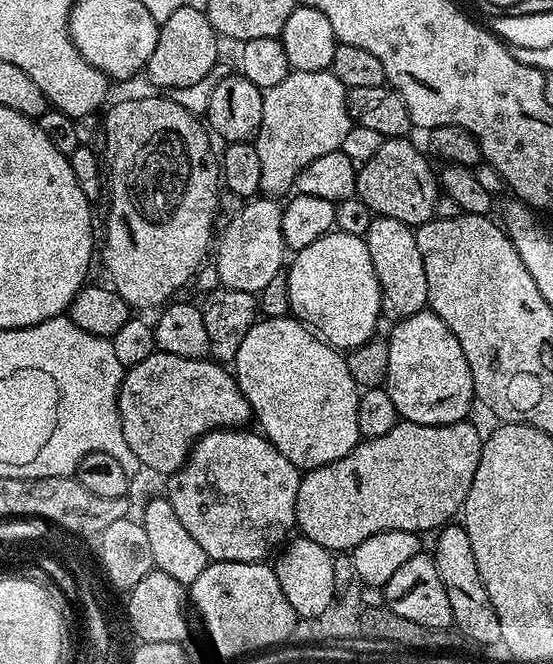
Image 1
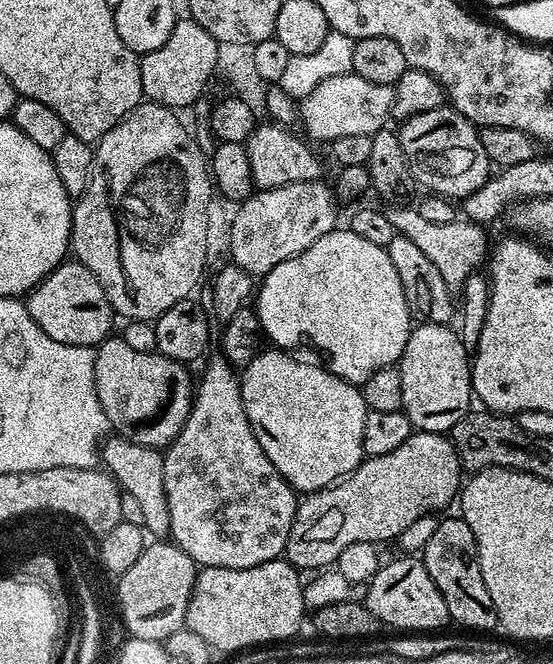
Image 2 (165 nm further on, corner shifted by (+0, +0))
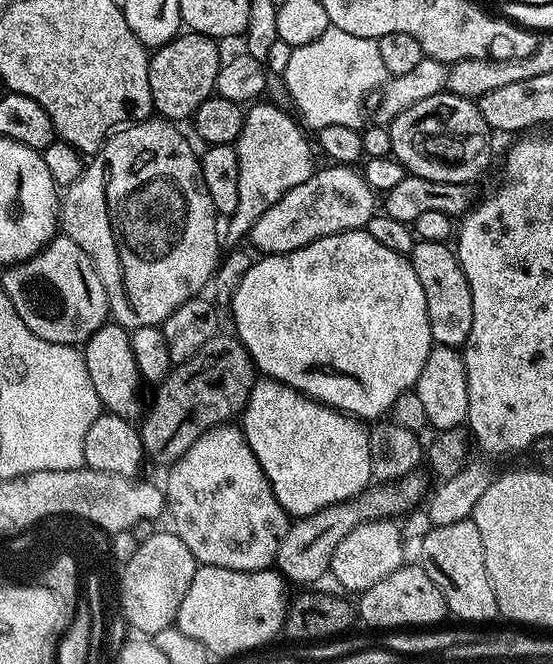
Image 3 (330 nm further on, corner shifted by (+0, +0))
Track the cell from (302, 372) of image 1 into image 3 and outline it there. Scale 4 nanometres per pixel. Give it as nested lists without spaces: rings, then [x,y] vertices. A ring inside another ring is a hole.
[[[257,379],[242,413],[244,437],[289,517],[309,516],[359,496],[373,483],[368,428],[277,380]]]

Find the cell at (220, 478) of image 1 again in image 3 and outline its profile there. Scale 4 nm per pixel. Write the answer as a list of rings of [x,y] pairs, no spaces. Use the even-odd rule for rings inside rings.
[[[229,422],[212,428],[167,472],[168,484],[163,485],[166,512],[169,517],[172,515],[171,527],[186,542],[197,565],[239,572],[263,572],[275,565],[278,546],[282,546],[282,538],[288,533],[290,517],[282,510],[278,498],[274,498],[262,466],[258,466],[258,458],[254,458],[254,450],[246,442],[243,427]]]

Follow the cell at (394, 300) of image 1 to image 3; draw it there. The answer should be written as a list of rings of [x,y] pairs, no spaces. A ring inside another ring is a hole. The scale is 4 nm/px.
[[[416,240],[410,253],[412,269],[418,274],[422,294],[426,294],[426,310],[430,318],[433,341],[441,348],[459,349],[470,334],[474,322],[474,306],[466,274],[456,260],[456,253],[447,243]]]

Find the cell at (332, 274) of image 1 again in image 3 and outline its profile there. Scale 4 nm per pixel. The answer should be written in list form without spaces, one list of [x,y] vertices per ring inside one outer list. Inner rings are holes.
[[[367,230],[335,232],[333,236],[323,236],[293,252],[283,252],[277,256],[261,255],[252,263],[250,270],[246,270],[246,278],[238,282],[238,290],[234,290],[230,311],[232,311],[232,324],[236,327],[234,335],[244,344],[257,373],[263,374],[267,379],[282,382],[303,396],[317,400],[319,404],[326,404],[329,408],[335,408],[338,412],[364,422],[376,422],[387,417],[396,399],[402,393],[415,389],[422,374],[422,366],[426,366],[426,358],[434,347],[430,318],[426,310],[426,294],[422,294],[422,286],[418,283],[418,274],[414,274],[411,259],[382,246],[374,238],[370,238]]]

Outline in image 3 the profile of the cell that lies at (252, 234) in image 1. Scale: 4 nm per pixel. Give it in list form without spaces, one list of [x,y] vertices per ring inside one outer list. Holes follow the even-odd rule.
[[[343,164],[327,167],[317,167],[302,186],[294,186],[294,190],[282,194],[282,198],[254,222],[250,241],[257,253],[277,256],[298,250],[323,236],[333,236],[335,232],[367,229],[370,218],[377,215],[378,196],[368,185],[363,171]]]

